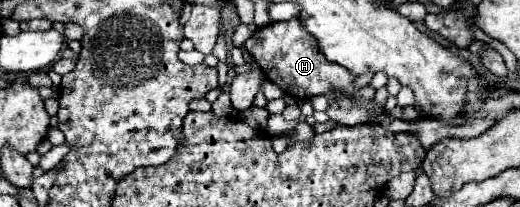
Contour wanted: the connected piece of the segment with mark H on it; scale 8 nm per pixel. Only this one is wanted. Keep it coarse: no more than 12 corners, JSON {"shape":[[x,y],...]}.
{"shape":[[297,20],[259,28],[245,50],[267,78],[301,100],[329,100],[337,124],[367,122],[363,108],[339,110],[333,90],[367,104]]}

